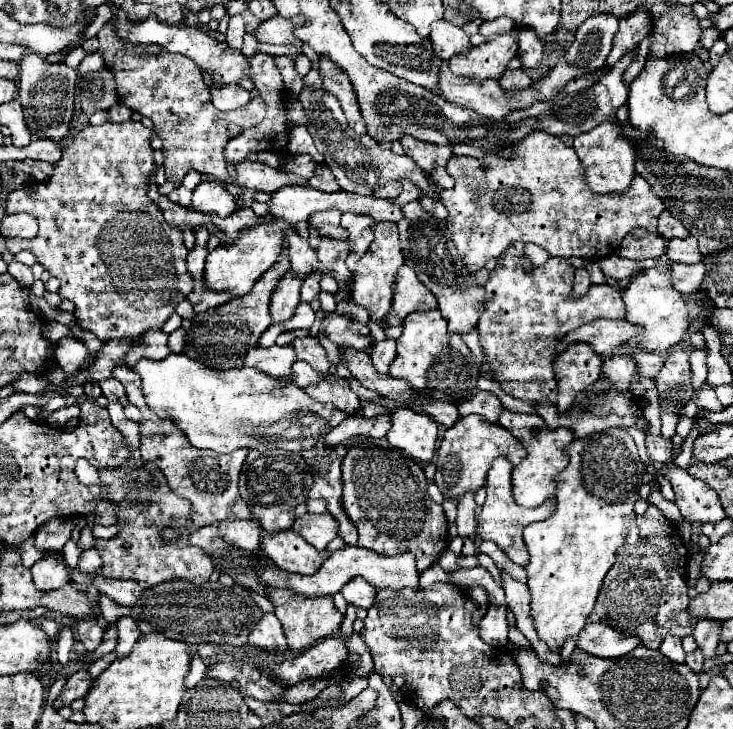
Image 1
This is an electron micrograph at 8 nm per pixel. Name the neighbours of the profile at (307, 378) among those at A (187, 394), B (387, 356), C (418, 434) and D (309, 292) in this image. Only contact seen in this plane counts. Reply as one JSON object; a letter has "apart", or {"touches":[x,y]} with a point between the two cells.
{"A":{"touches":[288,382]},"B":"apart","C":"apart","D":"apart"}

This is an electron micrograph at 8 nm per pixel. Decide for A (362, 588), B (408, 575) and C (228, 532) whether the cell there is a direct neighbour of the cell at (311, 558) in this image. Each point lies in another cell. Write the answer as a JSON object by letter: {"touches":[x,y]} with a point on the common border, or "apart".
{"A":"apart","B":{"touches":[298,573]},"C":{"touches":[260,539]}}

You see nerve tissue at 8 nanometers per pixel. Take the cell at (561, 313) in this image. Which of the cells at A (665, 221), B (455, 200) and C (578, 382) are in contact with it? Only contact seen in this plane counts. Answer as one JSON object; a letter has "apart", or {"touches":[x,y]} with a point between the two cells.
{"A":"apart","B":{"touches":[510,244]},"C":{"touches":[554,374]}}

